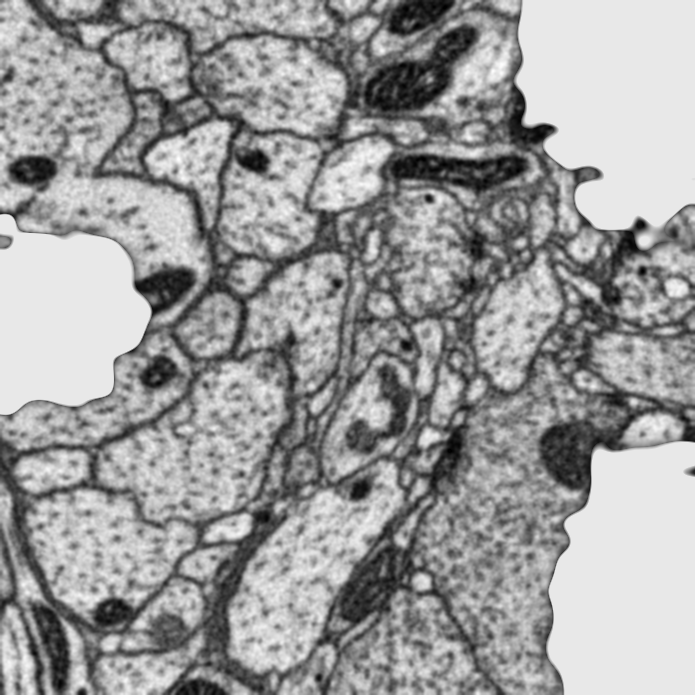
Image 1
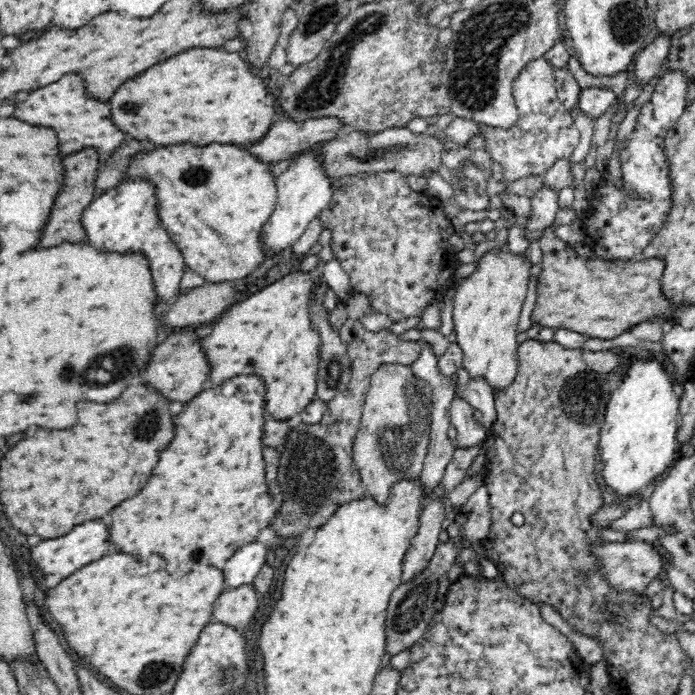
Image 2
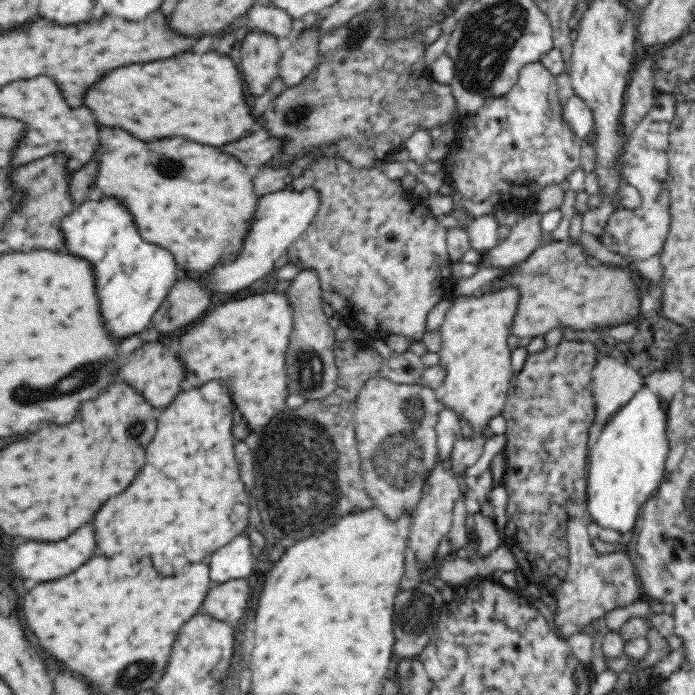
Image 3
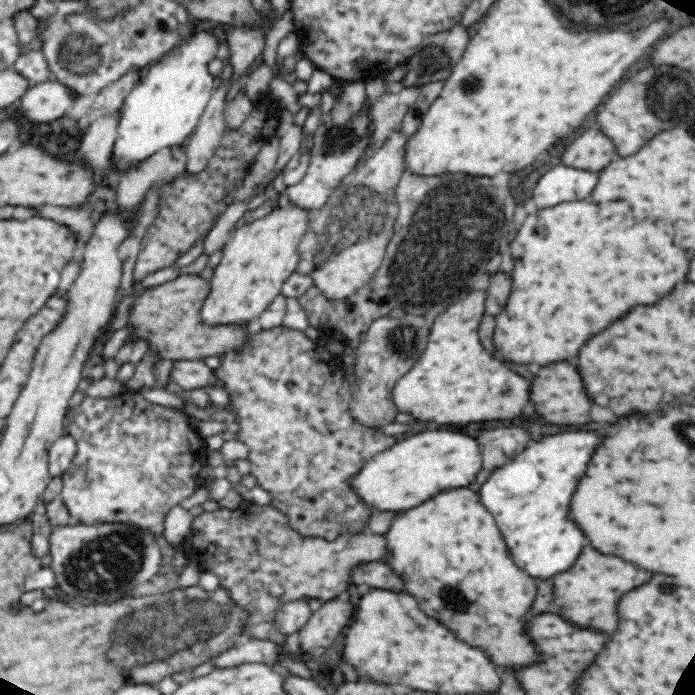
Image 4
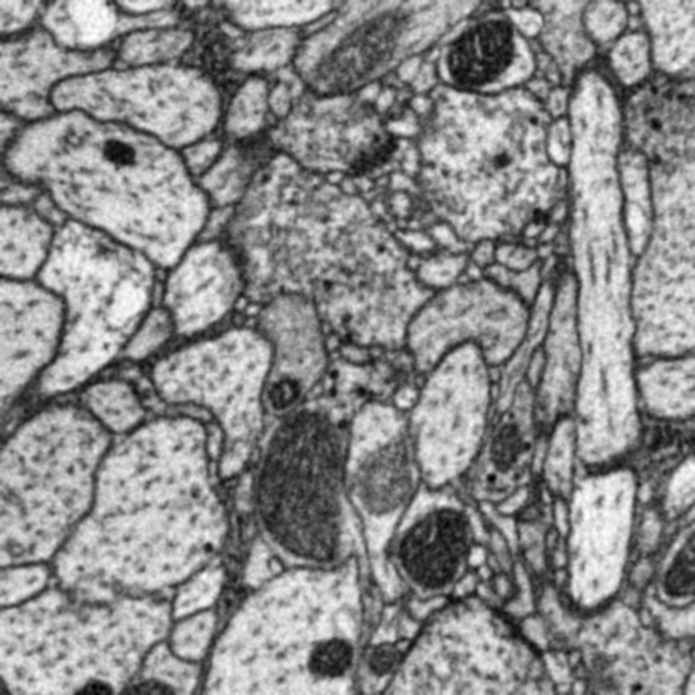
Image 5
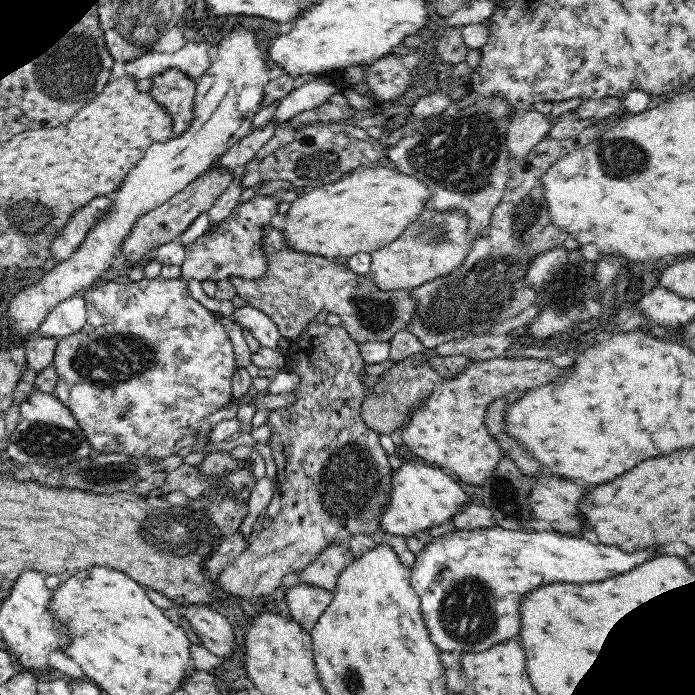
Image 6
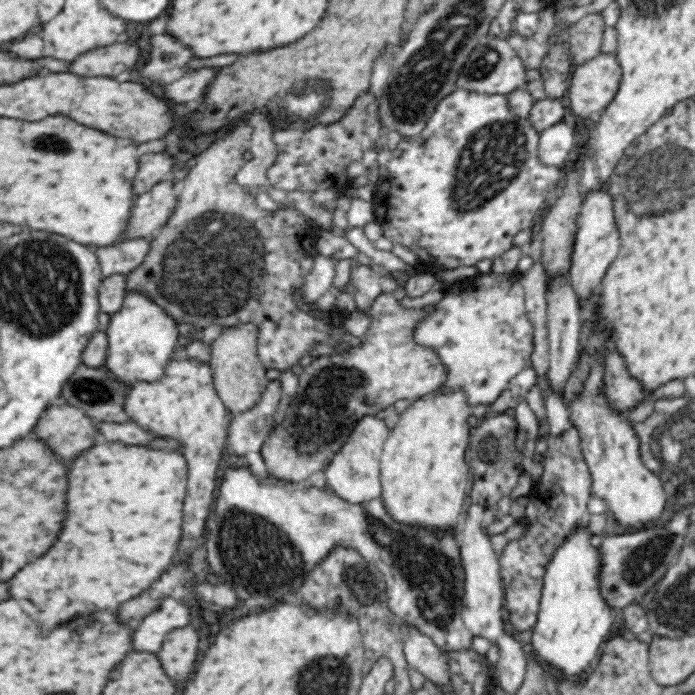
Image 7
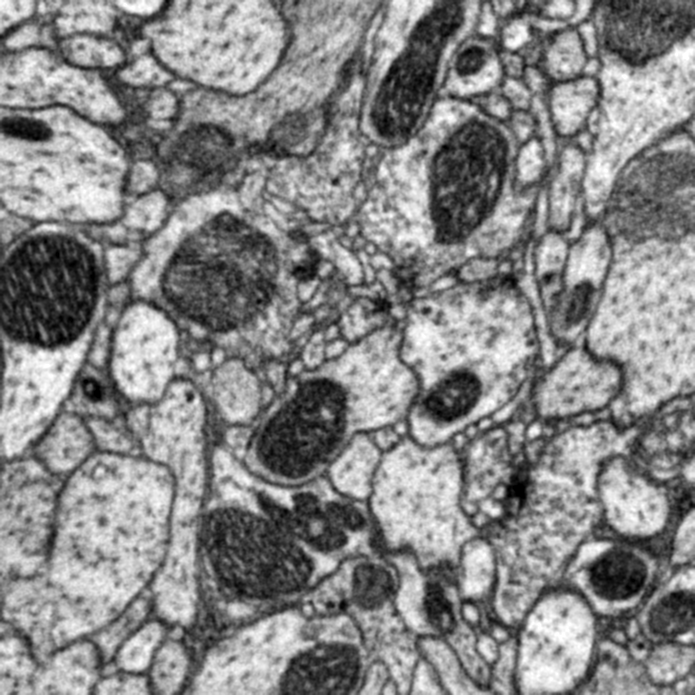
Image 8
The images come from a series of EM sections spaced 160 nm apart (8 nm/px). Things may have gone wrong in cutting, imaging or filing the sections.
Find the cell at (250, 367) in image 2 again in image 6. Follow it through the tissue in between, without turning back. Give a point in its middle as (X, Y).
(447, 432)

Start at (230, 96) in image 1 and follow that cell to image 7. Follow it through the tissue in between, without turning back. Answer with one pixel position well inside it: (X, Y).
(123, 109)

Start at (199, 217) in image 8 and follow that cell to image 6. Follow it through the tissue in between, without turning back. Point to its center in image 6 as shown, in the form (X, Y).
(332, 468)

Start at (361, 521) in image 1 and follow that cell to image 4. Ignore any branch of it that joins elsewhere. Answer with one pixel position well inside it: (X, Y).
(526, 79)

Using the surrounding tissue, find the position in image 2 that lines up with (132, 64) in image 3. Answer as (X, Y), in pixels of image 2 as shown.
(138, 67)

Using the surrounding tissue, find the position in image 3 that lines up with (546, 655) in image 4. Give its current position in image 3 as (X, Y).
(32, 144)

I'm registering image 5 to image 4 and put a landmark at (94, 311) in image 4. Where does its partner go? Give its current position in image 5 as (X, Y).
(594, 278)

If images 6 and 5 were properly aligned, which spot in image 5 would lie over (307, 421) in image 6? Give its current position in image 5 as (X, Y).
(316, 250)

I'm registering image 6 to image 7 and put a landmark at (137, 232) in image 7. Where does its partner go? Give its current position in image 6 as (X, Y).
(378, 570)

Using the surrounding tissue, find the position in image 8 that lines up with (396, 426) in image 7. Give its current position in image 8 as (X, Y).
(396, 434)

